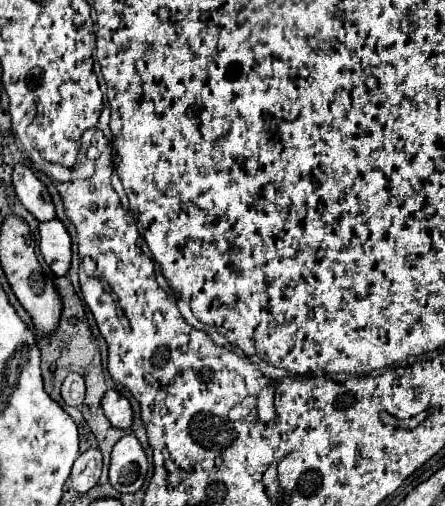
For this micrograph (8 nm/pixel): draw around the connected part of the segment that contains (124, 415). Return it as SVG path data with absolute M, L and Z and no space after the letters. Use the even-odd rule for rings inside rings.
M109 389L103 399L101 399L101 407L105 417L109 419L109 423L117 429L127 429L131 425L133 419L133 411L131 405L127 401L127 397L123 397L121 393L117 393L115 389Z

